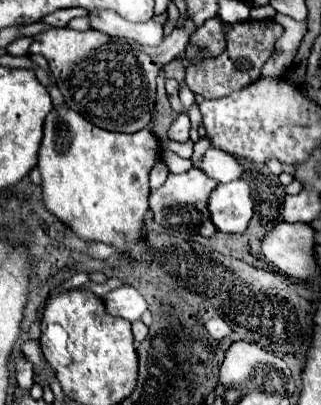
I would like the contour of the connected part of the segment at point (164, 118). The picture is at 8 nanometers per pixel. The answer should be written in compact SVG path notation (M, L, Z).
M164 66L160 68L156 80L156 113L154 113L154 117L156 117L156 125L154 125L154 135L156 135L158 139L162 139L162 141L170 141L170 137L168 137L168 131L170 131L172 123L176 121L178 113L174 113L174 111L170 109L170 103L168 103L168 97L166 97L166 78L164 76L163 68Z

